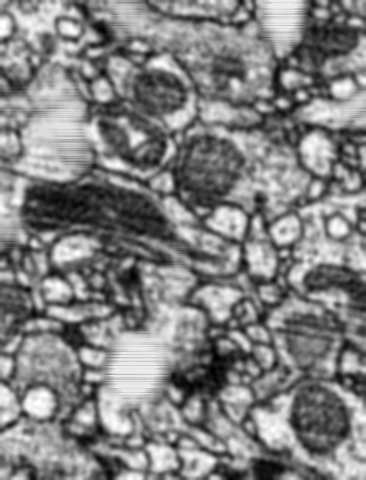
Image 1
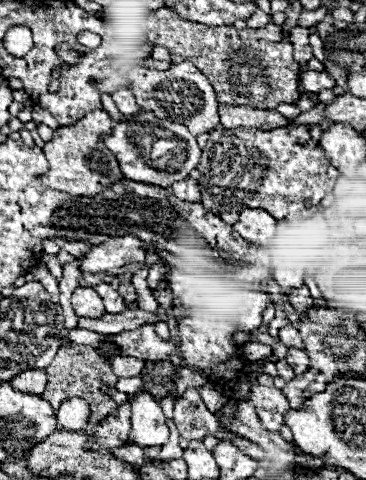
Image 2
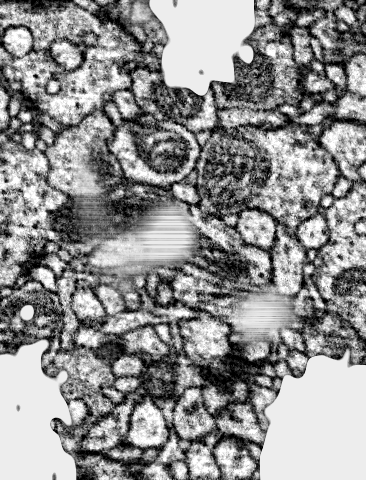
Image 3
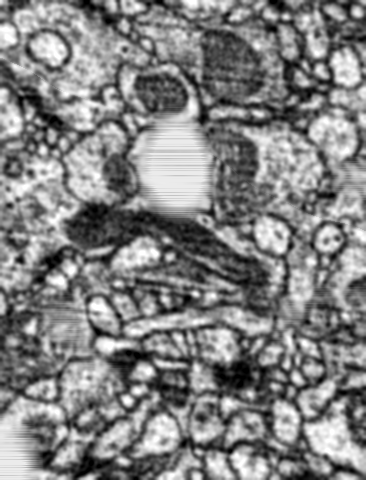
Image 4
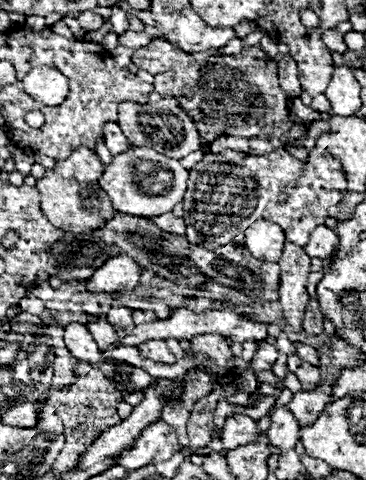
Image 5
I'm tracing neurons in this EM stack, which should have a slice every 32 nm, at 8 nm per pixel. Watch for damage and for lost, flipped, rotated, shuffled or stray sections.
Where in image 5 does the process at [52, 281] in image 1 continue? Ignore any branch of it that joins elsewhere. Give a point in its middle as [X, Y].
[78, 338]

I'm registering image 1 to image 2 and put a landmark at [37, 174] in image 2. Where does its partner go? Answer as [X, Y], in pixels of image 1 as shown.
[12, 161]

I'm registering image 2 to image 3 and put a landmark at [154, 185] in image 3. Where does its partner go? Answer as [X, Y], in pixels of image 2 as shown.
[154, 185]

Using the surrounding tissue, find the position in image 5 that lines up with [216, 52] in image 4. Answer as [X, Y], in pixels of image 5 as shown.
[215, 84]

